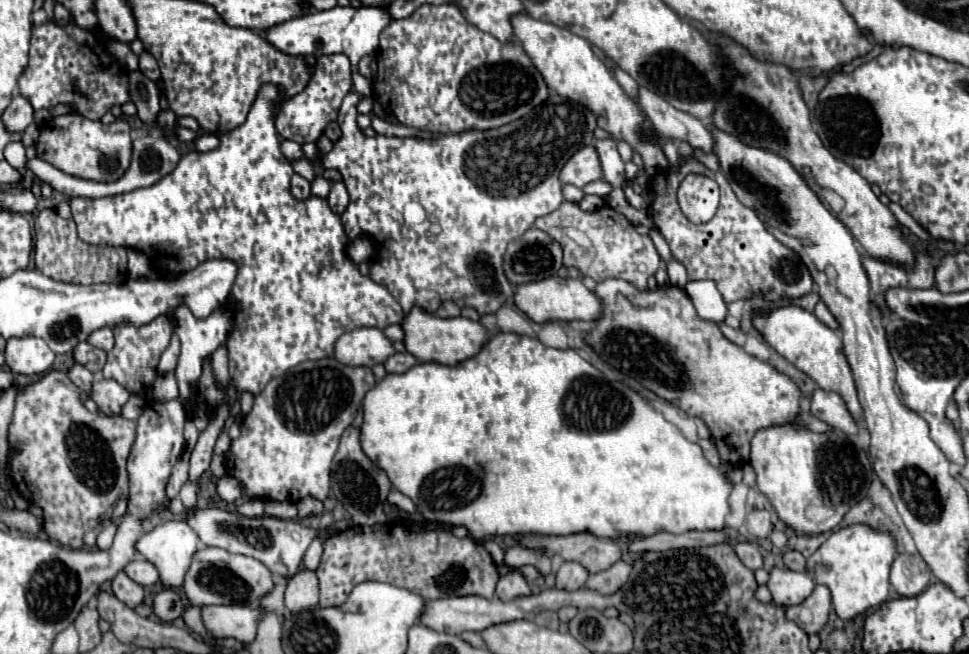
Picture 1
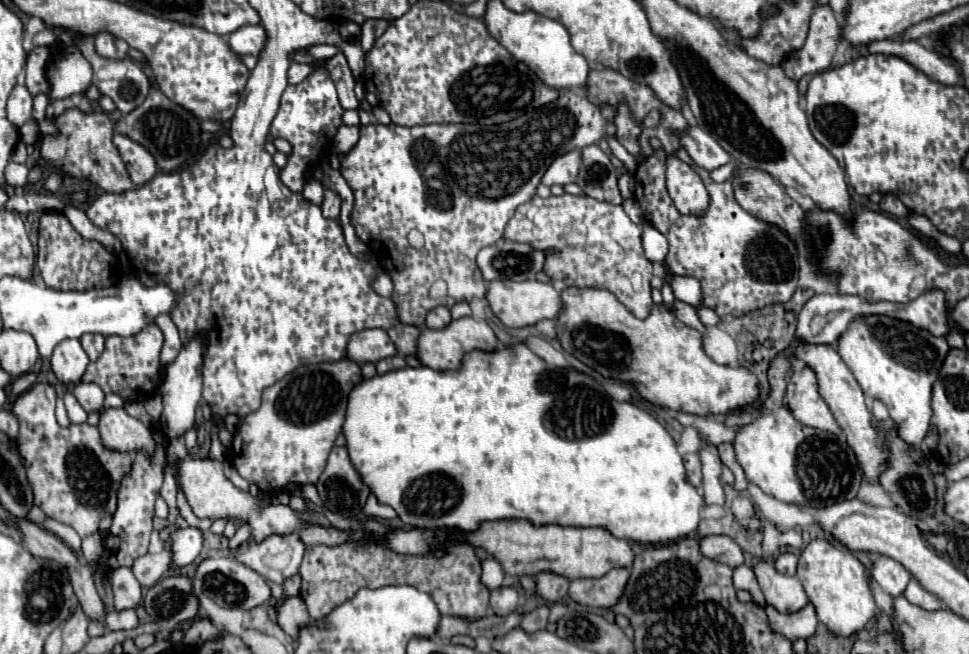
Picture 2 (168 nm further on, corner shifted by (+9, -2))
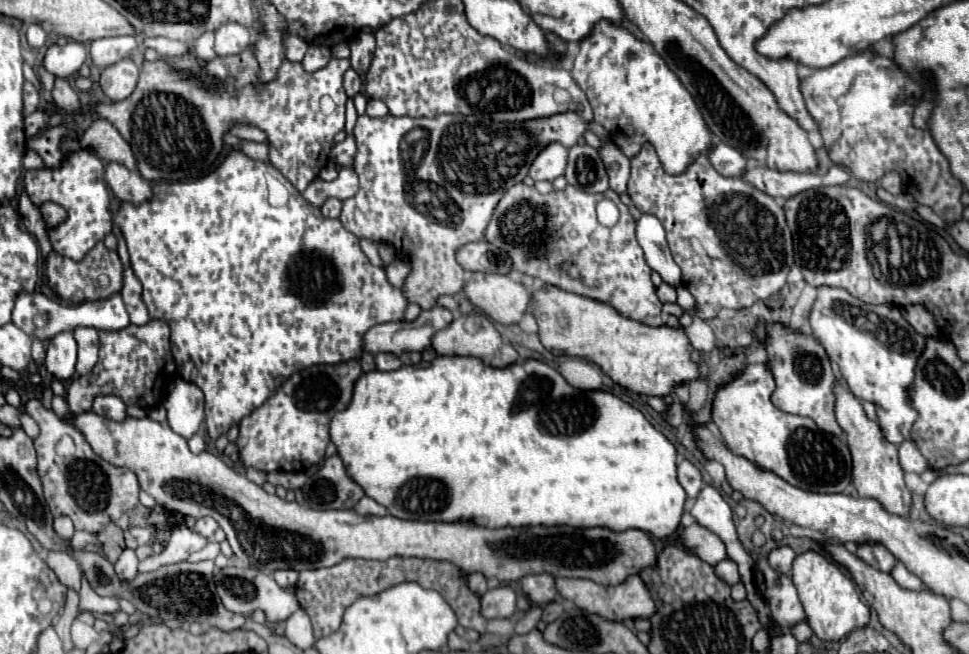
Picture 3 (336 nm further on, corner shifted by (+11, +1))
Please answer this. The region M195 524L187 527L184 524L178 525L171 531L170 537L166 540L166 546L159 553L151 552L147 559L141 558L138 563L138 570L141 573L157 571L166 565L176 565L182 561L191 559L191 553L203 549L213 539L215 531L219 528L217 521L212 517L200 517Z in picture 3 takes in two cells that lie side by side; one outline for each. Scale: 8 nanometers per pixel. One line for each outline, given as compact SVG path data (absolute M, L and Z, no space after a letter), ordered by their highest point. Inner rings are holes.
M200 517L200 519L196 519L195 524L189 527L194 533L197 535L201 535L201 537L208 538L210 540L213 539L213 535L215 531L219 528L219 524L217 521L214 521L212 517Z
M184 524L178 525L171 531L170 537L166 540L166 546L159 553L151 552L147 559L141 558L138 563L138 570L141 573L157 571L166 565L176 565L182 561L191 559L191 553L203 549L210 539L201 537L194 533Z

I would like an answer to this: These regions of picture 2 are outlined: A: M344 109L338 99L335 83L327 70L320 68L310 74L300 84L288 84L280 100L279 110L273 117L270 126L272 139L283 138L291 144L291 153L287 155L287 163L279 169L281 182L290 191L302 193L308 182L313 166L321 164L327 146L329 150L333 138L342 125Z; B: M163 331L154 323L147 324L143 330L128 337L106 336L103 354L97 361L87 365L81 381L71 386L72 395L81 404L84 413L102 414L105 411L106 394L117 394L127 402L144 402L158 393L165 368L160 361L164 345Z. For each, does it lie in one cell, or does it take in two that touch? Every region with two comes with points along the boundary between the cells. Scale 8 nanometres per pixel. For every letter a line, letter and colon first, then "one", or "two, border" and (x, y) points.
A: one
B: two, border (81, 381), (95, 383), (105, 395)

